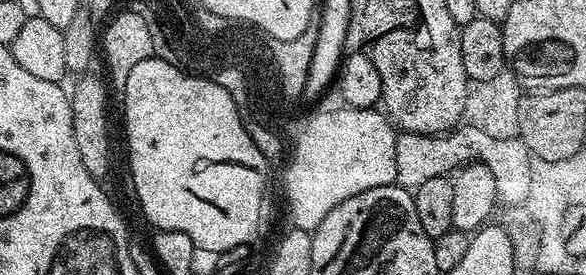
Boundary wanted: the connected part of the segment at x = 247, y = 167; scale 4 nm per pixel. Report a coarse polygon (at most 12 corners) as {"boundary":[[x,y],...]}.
{"boundary":[[144,62],[127,80],[149,219],[252,243],[267,158],[233,102]]}

